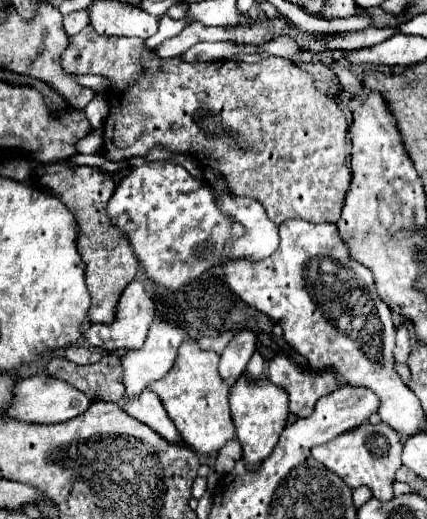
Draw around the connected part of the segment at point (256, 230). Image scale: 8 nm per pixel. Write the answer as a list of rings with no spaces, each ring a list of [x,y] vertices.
[[[218,192],[218,202],[222,202],[222,210],[232,214],[246,228],[244,238],[226,242],[224,258],[260,260],[278,248],[278,226],[268,218],[264,206],[260,206],[258,200],[226,196],[224,192]]]

